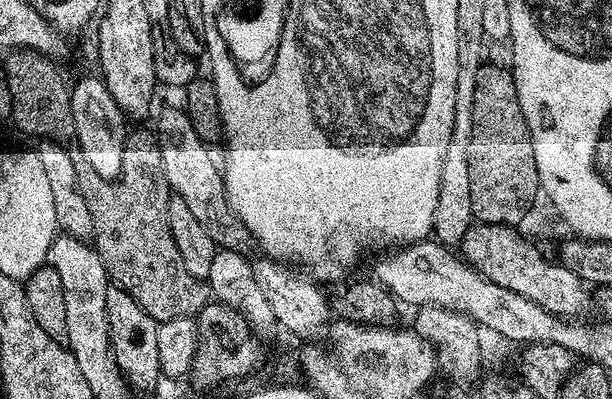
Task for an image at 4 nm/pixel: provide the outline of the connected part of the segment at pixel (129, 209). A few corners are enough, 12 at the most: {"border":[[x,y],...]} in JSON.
{"border":[[126,141],[93,247],[155,321],[194,317],[209,288],[181,262],[161,146]]}

